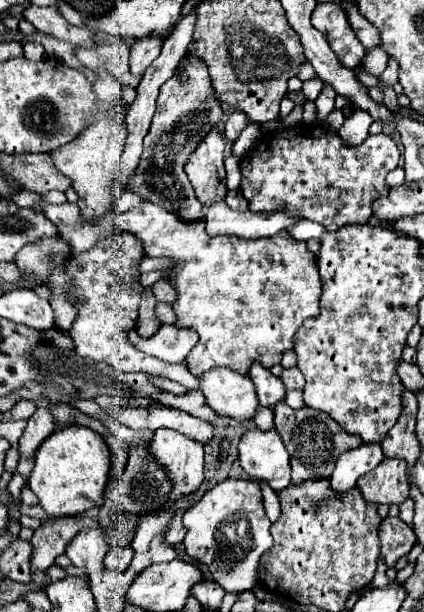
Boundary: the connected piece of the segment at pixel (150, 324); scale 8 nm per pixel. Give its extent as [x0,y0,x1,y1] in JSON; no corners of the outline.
[138,287,162,337]

